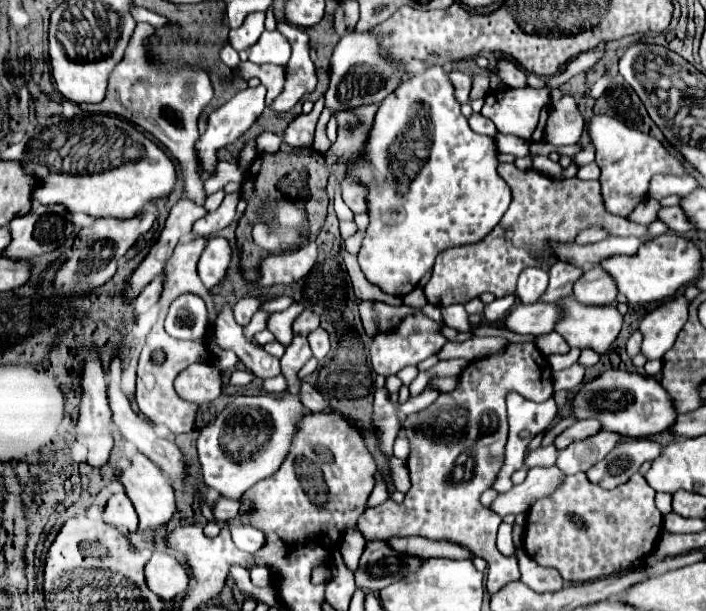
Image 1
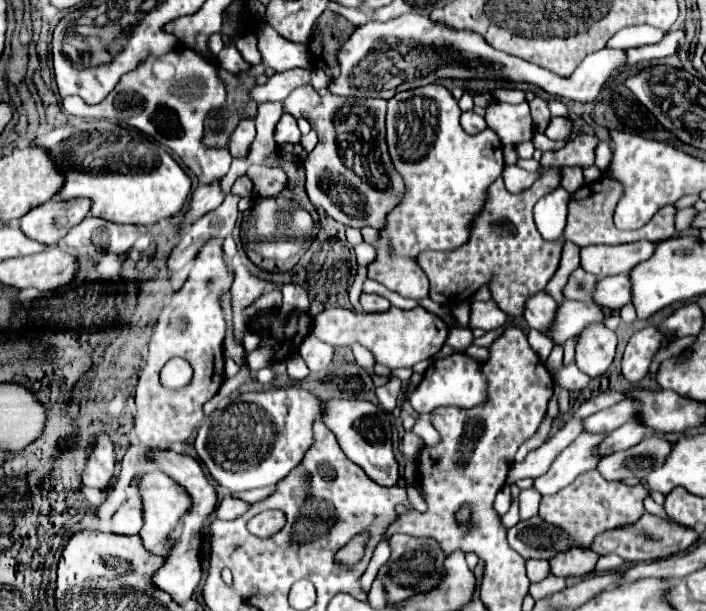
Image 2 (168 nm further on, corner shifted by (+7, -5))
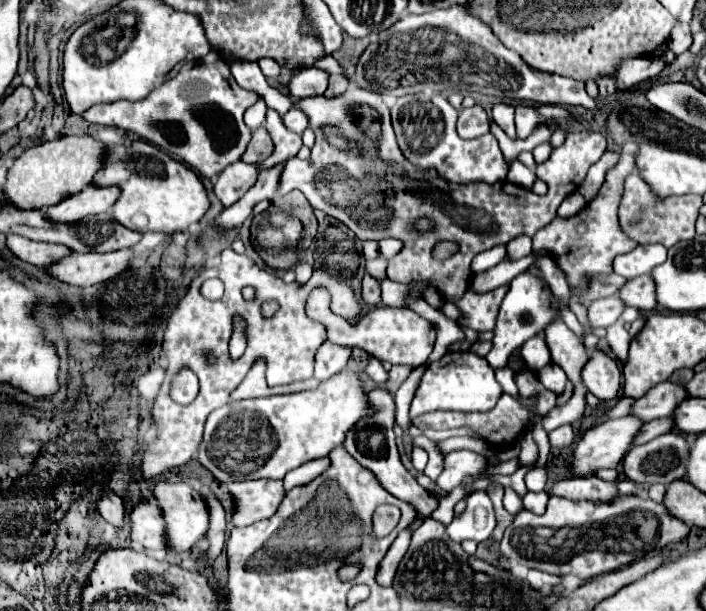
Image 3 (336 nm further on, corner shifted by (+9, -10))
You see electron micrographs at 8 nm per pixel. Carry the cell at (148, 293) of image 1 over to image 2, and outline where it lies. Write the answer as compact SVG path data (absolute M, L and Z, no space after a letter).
M230 193L218 209L202 215L182 235L180 243L172 249L170 259L168 259L171 282L175 289L182 287L182 269L198 255L198 251L210 239L226 239L232 233L236 219L238 219L238 201L240 199L242 199L240 195Z

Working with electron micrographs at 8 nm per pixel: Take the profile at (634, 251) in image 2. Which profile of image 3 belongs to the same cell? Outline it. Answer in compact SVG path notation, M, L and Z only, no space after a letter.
M644 244L636 246L632 252L624 256L616 256L612 268L616 274L624 278L636 278L642 274L650 274L654 266L666 262L666 248L660 244Z

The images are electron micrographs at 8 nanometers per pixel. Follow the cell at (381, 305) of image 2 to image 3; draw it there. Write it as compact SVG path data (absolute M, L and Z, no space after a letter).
M368 274L362 278L362 302L368 306L376 306L380 302L380 286Z

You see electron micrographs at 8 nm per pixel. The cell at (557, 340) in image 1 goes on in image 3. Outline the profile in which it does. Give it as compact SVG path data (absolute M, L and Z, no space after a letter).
M546 364L540 372L538 372L538 380L544 384L545 388L560 394L564 390L564 384L566 384L566 372L556 366L556 364Z

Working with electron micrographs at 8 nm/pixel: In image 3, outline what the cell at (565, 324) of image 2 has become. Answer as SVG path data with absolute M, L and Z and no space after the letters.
M616 296L590 302L588 304L588 322L592 328L608 328L610 324L614 324L618 320L622 310L624 310L624 304Z

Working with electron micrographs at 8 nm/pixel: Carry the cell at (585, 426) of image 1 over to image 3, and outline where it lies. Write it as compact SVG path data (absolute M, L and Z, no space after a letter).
M660 382L654 388L650 388L642 398L638 398L632 408L630 416L636 416L642 422L670 416L672 410L686 398L684 388L672 382Z

